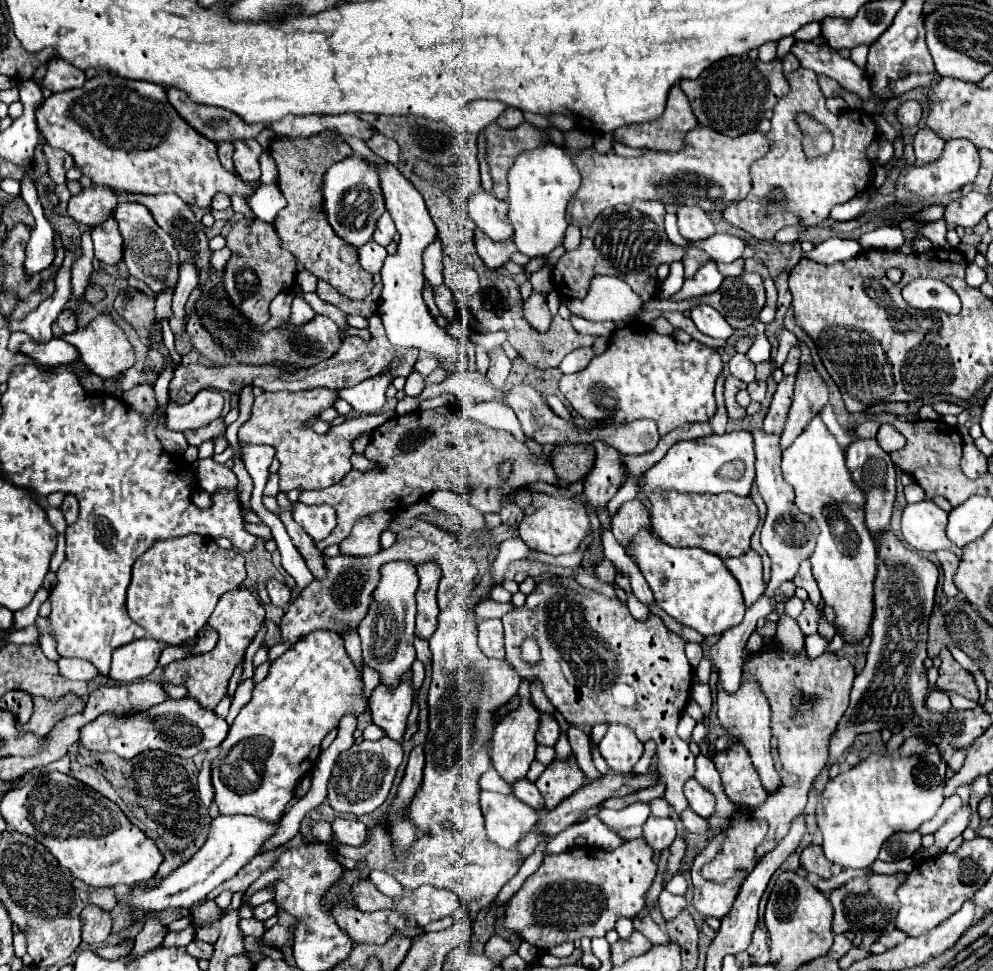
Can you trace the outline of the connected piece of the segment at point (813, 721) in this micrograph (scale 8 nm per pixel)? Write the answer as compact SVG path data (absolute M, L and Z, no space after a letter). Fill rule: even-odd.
M773 646L755 652L753 658L745 666L745 680L755 678L761 682L763 692L771 702L771 728L773 736L777 736L777 750L781 756L781 764L785 768L803 768L803 774L795 788L781 788L777 794L769 796L765 804L761 804L753 818L765 820L769 824L767 836L757 848L757 860L771 852L789 832L791 820L797 818L805 804L809 788L815 776L823 770L829 756L829 736L833 736L841 716L847 710L849 692L853 686L853 664L847 658L839 658L837 654L821 654L815 660L807 660L805 652L799 656L791 656L785 650Z

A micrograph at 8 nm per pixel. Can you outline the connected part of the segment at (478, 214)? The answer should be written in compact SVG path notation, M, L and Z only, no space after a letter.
M479 190L465 202L465 206L477 228L481 228L491 240L501 242L513 238L513 226L507 218L507 202L497 200L491 192Z

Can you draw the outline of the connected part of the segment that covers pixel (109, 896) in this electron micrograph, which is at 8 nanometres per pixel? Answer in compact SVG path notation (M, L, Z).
M97 888L97 906L101 906L101 910L111 912L115 908L115 890L113 888Z

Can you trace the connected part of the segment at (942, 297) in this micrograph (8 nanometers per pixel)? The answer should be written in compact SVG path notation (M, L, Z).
M917 278L909 282L903 288L903 298L917 310L943 310L949 314L957 314L961 310L961 300L953 288L933 278Z

